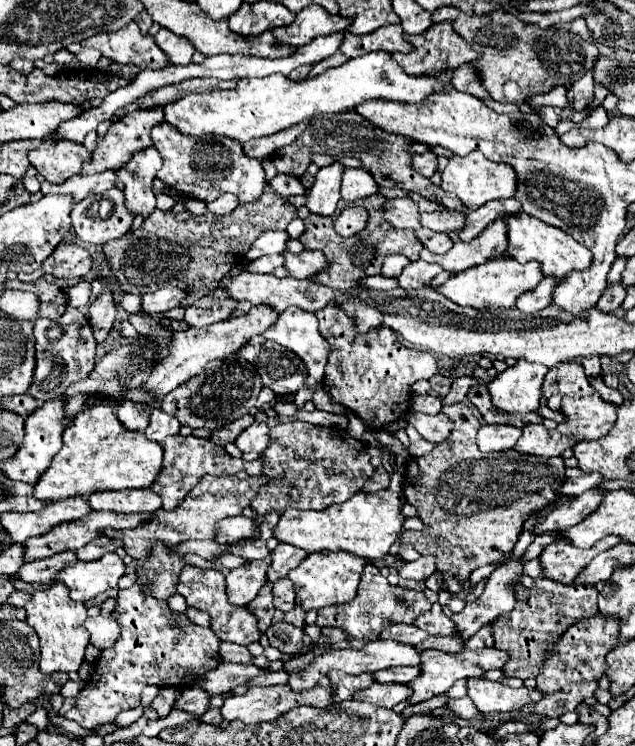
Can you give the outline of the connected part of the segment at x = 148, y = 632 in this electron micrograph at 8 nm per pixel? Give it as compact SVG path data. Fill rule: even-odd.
M142 584L120 590L116 612L122 624L122 638L112 648L102 650L90 684L80 690L78 704L66 712L68 720L88 730L112 722L122 710L136 708L144 686L190 686L220 664L220 640L214 638L210 628L200 628L176 614L172 616L166 602L154 600ZM168 620L178 620L182 628L170 628Z

